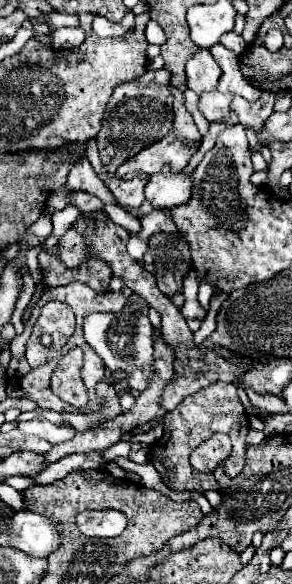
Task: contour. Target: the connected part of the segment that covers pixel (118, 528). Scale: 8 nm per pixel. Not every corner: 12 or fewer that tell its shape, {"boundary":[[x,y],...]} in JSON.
{"boundary":[[117,510],[76,517],[83,535],[117,537],[127,518]]}

